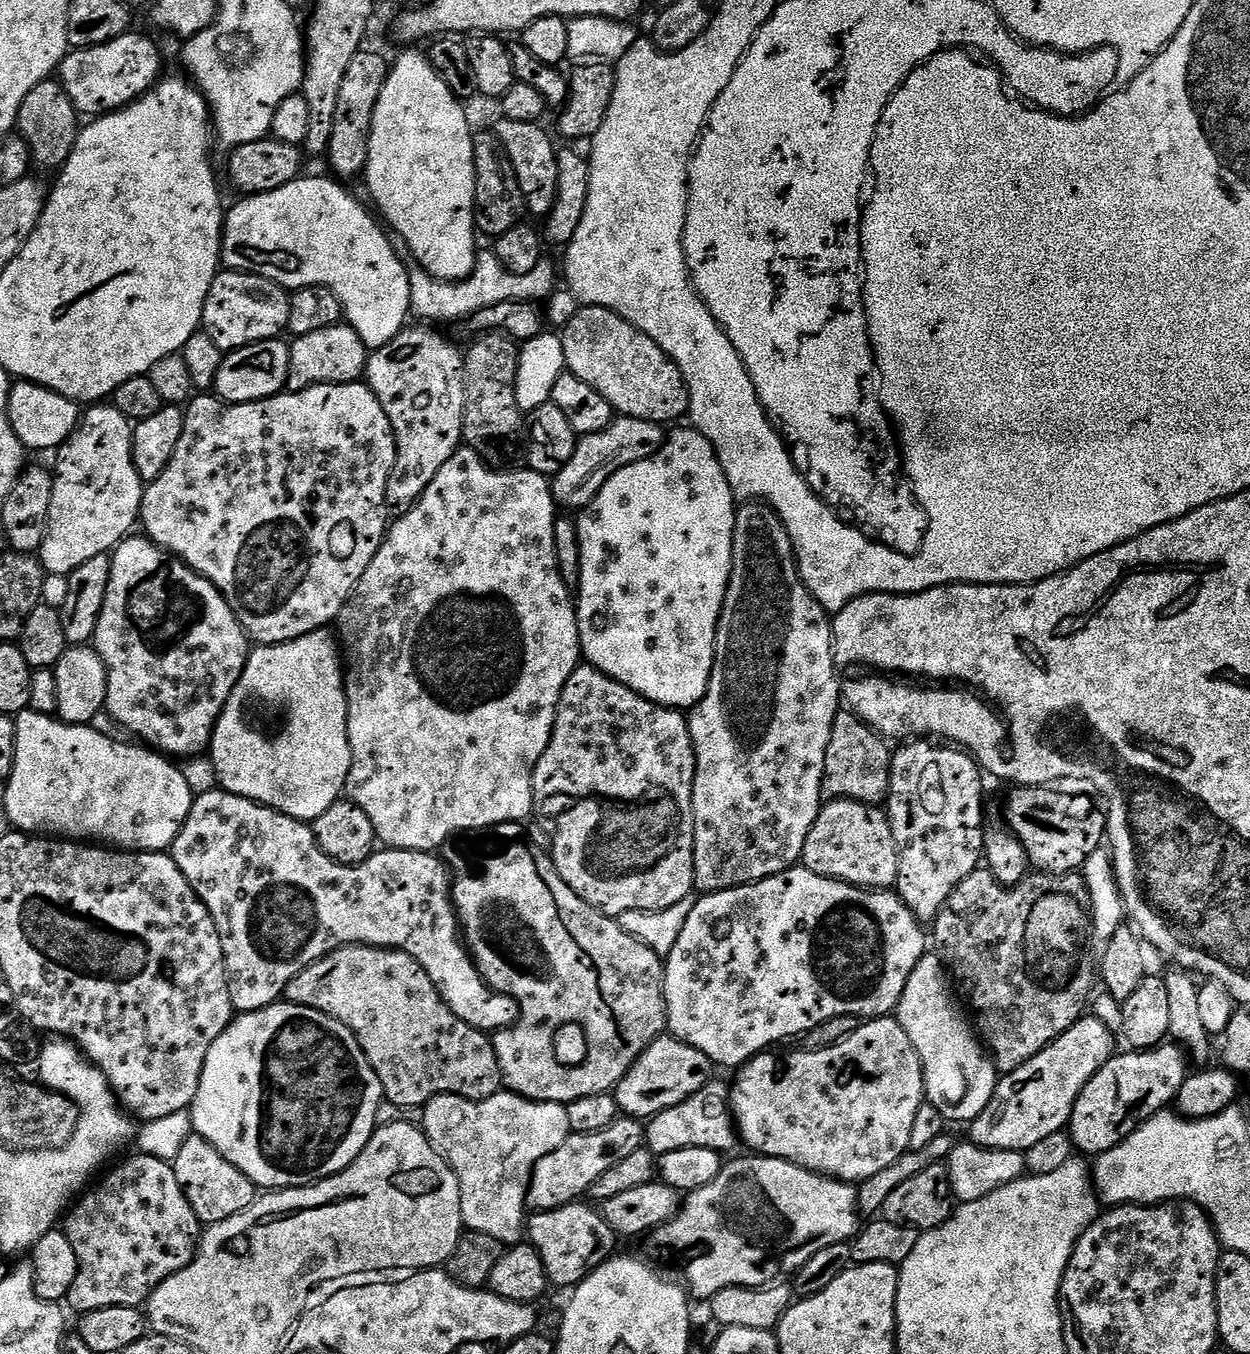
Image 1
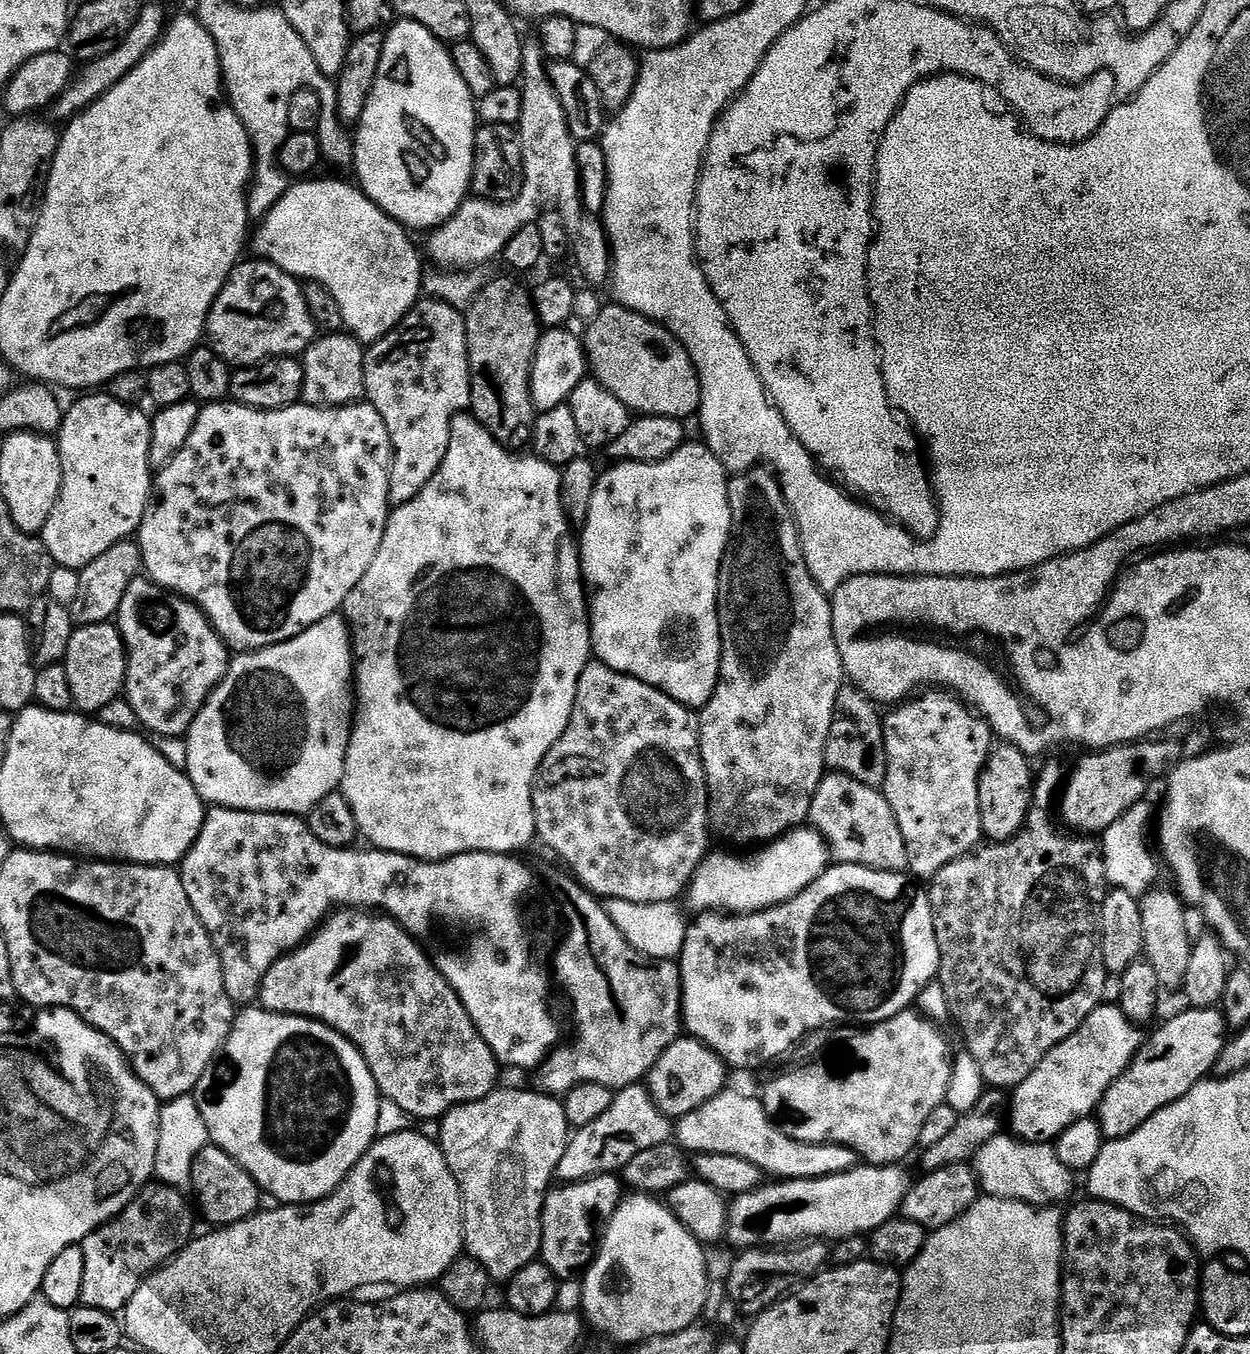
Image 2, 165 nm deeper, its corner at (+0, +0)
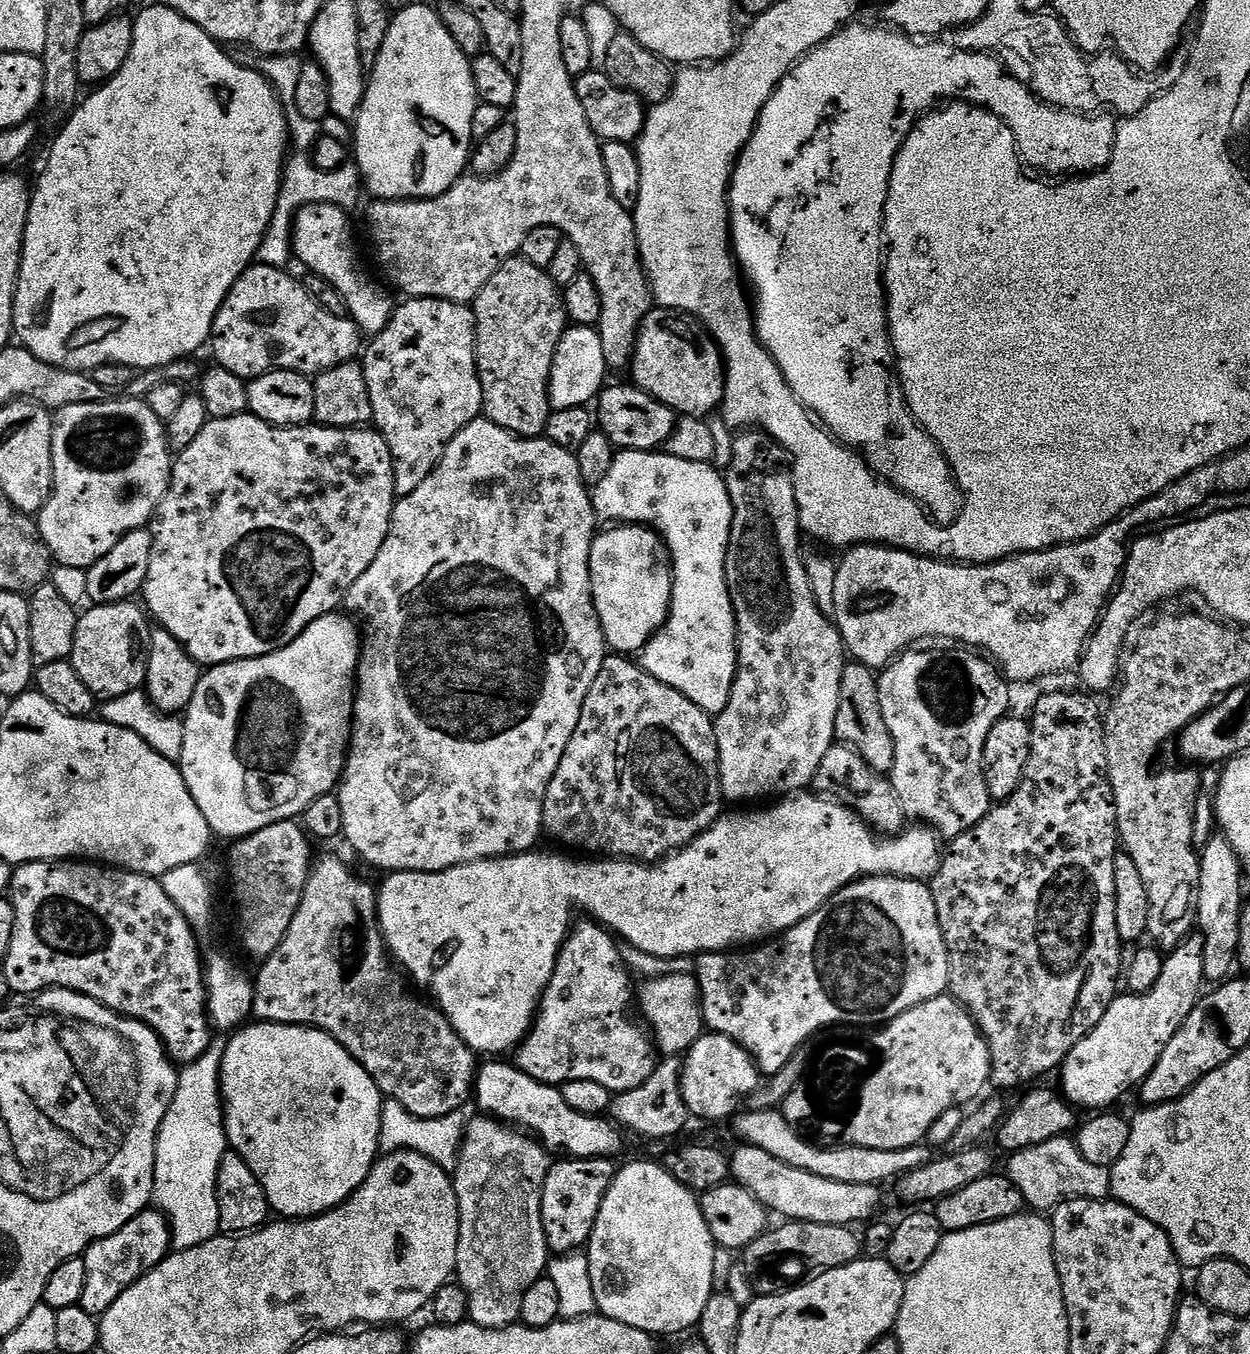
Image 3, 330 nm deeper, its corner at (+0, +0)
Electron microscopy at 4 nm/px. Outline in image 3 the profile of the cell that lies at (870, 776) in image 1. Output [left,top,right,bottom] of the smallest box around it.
[836,663,894,774]

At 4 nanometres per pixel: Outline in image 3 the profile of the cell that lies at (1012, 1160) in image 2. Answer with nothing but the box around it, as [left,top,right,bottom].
[1006,1136,1112,1214]

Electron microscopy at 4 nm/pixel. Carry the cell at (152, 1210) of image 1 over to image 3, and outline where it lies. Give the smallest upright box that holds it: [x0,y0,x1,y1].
[79,1210,173,1317]

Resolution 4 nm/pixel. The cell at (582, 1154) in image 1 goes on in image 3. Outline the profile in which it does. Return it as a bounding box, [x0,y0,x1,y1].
[610,1056,690,1140]

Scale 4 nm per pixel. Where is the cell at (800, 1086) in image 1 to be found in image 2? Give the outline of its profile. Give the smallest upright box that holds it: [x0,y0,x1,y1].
[762,1010,954,1166]

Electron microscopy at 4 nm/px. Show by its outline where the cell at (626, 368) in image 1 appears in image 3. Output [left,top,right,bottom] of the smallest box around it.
[630,307,724,417]

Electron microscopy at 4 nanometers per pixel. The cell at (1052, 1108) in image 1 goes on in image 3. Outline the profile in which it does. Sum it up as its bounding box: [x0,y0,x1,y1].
[1058,934,1206,1110]

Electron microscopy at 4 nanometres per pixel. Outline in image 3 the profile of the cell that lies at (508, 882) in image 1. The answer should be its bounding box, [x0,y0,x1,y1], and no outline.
[638,974,706,1057]

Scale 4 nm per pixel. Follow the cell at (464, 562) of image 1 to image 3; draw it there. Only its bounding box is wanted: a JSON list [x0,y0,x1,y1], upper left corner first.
[338,418,606,874]

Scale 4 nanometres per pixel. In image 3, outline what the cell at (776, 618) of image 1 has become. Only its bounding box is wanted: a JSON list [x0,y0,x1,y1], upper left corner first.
[715,430,846,806]

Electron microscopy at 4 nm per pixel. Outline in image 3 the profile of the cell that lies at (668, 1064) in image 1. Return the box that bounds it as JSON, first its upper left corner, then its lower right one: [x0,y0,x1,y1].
[680,1032,762,1120]

